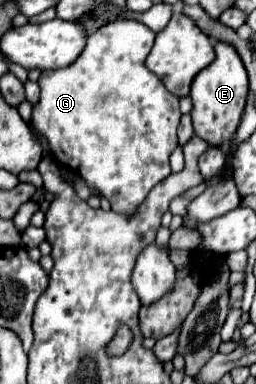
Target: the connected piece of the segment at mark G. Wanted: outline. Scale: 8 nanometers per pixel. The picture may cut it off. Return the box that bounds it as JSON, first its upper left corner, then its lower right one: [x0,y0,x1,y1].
[31,21,181,217]

